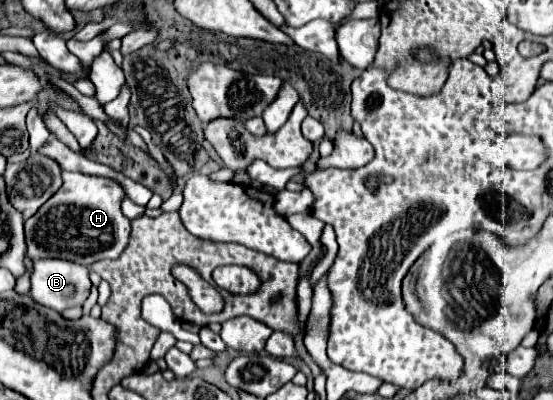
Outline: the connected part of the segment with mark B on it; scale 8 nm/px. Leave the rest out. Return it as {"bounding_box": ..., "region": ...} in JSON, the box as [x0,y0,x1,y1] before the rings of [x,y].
{"bounding_box":[31,258,91,312],"region":[[[43,258],[33,262],[31,296],[41,306],[57,312],[83,306],[91,290],[87,266],[61,258]]]}

